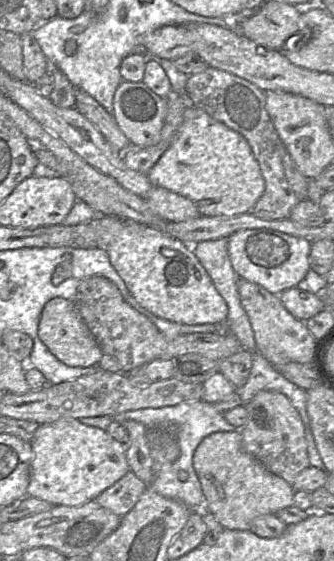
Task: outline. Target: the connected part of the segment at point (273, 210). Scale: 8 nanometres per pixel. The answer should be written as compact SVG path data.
M208 67L200 73L189 75L185 96L189 104L202 109L248 141L265 181L264 193L250 212L266 220L289 218L291 210L301 199L296 195L285 176L283 157L287 151L266 110L265 92L246 79Z

